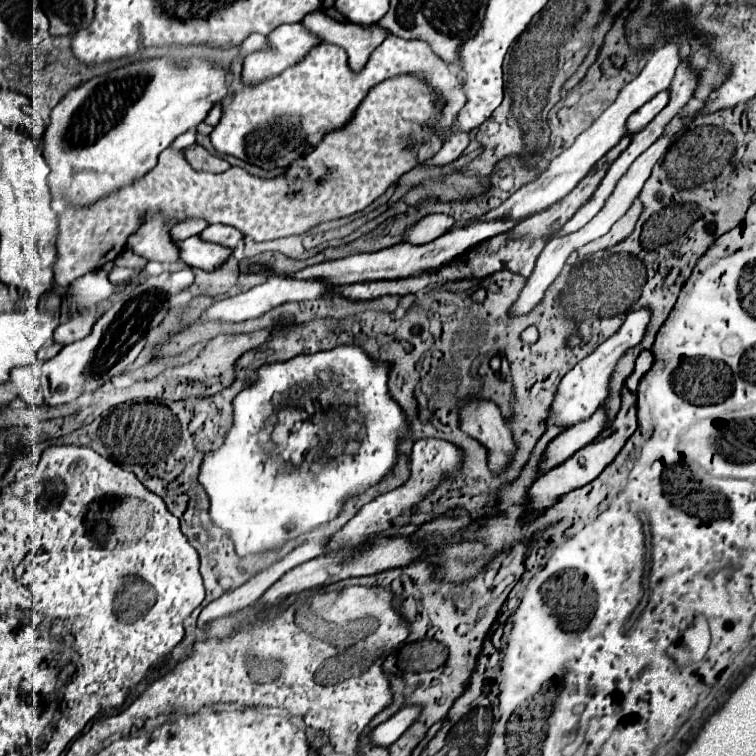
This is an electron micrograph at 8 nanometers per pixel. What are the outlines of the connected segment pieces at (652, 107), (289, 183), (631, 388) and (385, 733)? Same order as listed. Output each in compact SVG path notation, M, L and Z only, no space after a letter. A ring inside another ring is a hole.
M663 90L649 102L645 102L637 112L633 112L633 116L629 116L625 134L635 134L635 132L643 130L655 118L655 114L659 114L661 108L667 106L667 102L669 102L669 90Z
M415 76L389 78L369 90L367 100L361 102L353 120L347 126L327 134L313 152L293 162L281 176L273 180L255 178L241 168L229 168L223 174L193 170L191 164L185 160L183 150L167 148L159 154L157 166L143 180L135 180L133 184L127 184L127 188L121 188L119 192L111 192L111 196L103 196L103 200L97 200L87 208L75 208L71 216L61 220L59 236L57 236L55 280L59 286L69 286L75 278L93 272L103 264L115 260L123 252L127 236L139 228L141 218L145 214L163 212L169 220L169 226L185 218L203 218L209 224L229 224L239 228L251 240L263 242L263 240L275 240L291 234L303 234L315 224L361 212L375 198L379 198L393 182L397 182L405 172L415 168L419 160L423 162L439 150L439 138L429 128L431 124L435 124L439 116L439 106L435 104L439 104L437 96L419 78L417 80ZM411 140L415 148L409 148Z
M641 352L639 358L637 358L637 364L635 364L635 370L633 374L627 378L625 382L625 390L623 390L623 400L621 400L621 410L619 414L615 416L611 428L603 430L591 444L587 444L585 448L581 448L579 452L575 452L571 458L567 458L563 464L559 464L555 470L549 470L547 474L543 474L529 490L529 496L531 496L531 514L527 518L533 518L537 516L543 508L551 506L553 502L557 502L557 498L561 498L563 494L575 490L575 488L581 488L585 484L589 484L591 480L595 480L605 466L611 464L611 460L619 454L619 450L623 448L623 444L629 440L629 436L637 430L637 384L639 380L647 374L647 370L653 366L653 354L651 352Z
M413 704L413 706L401 708L393 718L389 718L387 722L379 724L373 730L373 734L371 734L373 744L377 744L377 746L391 746L421 716L421 712L423 712L421 704Z

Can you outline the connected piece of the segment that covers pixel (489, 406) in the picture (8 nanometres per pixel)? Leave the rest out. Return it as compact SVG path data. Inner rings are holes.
M491 400L461 404L461 428L487 448L487 462L493 474L503 474L515 456L515 444L499 408Z

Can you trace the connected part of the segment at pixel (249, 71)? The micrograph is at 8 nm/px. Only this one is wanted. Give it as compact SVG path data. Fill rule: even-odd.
M283 24L283 26L275 28L275 32L271 32L267 36L267 48L257 50L257 52L249 54L243 60L243 72L241 72L243 84L245 86L255 86L255 84L259 84L263 80L279 76L283 70L287 70L289 66L303 60L303 56L307 56L307 52L311 52L311 48L319 46L321 42L323 40L319 36L315 36L313 32L309 32L303 24Z

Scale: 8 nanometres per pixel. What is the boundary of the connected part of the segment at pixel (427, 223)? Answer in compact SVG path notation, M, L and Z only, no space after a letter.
M431 214L431 216L423 218L419 224L415 224L413 228L407 230L405 242L411 242L411 244L427 244L427 242L443 236L445 232L449 232L455 224L457 222L451 216Z

